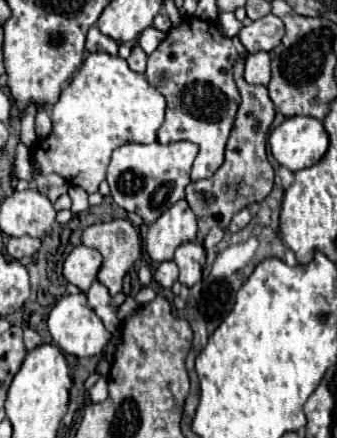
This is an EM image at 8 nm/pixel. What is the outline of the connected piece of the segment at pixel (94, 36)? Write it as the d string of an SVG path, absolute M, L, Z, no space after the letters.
M93 26L87 34L87 50L89 52L107 52L111 56L117 56L117 42L105 34L97 26Z

